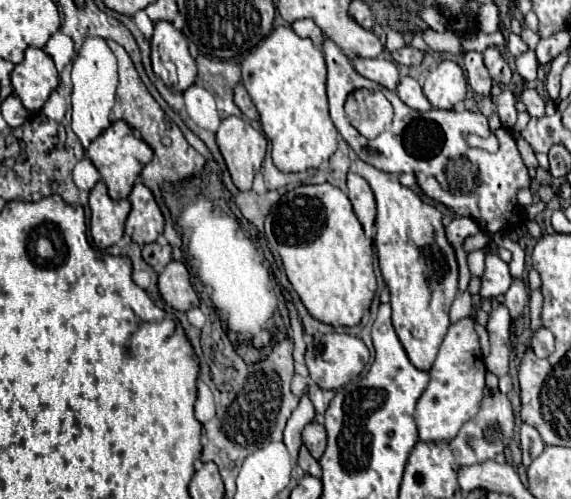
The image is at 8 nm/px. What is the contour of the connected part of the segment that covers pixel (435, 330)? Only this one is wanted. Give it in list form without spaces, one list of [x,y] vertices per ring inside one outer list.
[[[360,159],[354,161],[354,167],[356,173],[368,181],[378,203],[374,245],[378,267],[390,289],[396,335],[410,361],[422,371],[430,371],[450,325],[450,305],[458,293],[458,263],[454,249],[446,239],[442,213],[434,205],[422,201],[412,189],[404,187],[398,177],[392,177]]]

